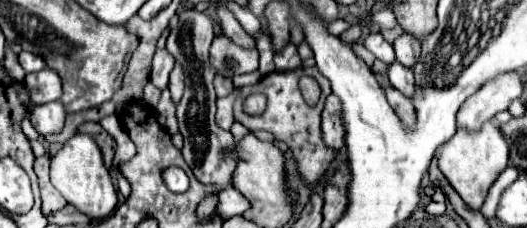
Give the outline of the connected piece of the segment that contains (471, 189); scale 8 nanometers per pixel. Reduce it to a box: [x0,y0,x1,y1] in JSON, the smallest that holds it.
[438,121,508,209]

